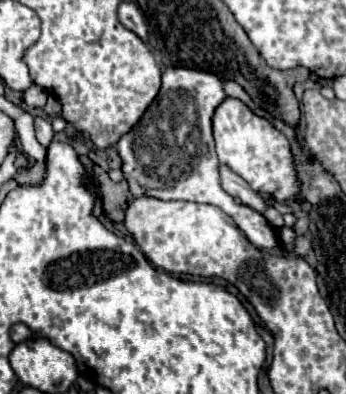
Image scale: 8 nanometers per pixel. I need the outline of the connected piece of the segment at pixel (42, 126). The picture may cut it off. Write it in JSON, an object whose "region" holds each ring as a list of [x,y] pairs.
{"region":[[[34,118],[34,128],[36,128],[36,138],[38,138],[38,142],[44,146],[44,148],[48,148],[48,144],[52,142],[52,124],[48,122],[48,120],[44,120],[44,118]]]}

